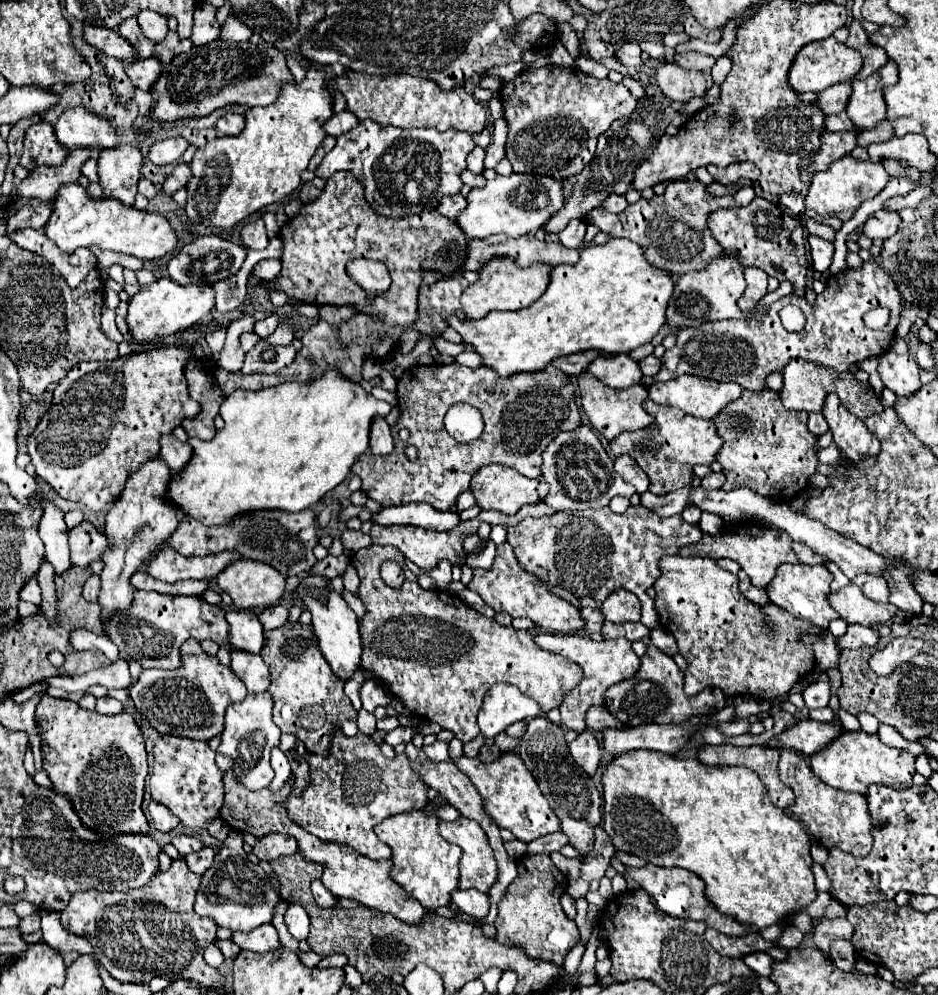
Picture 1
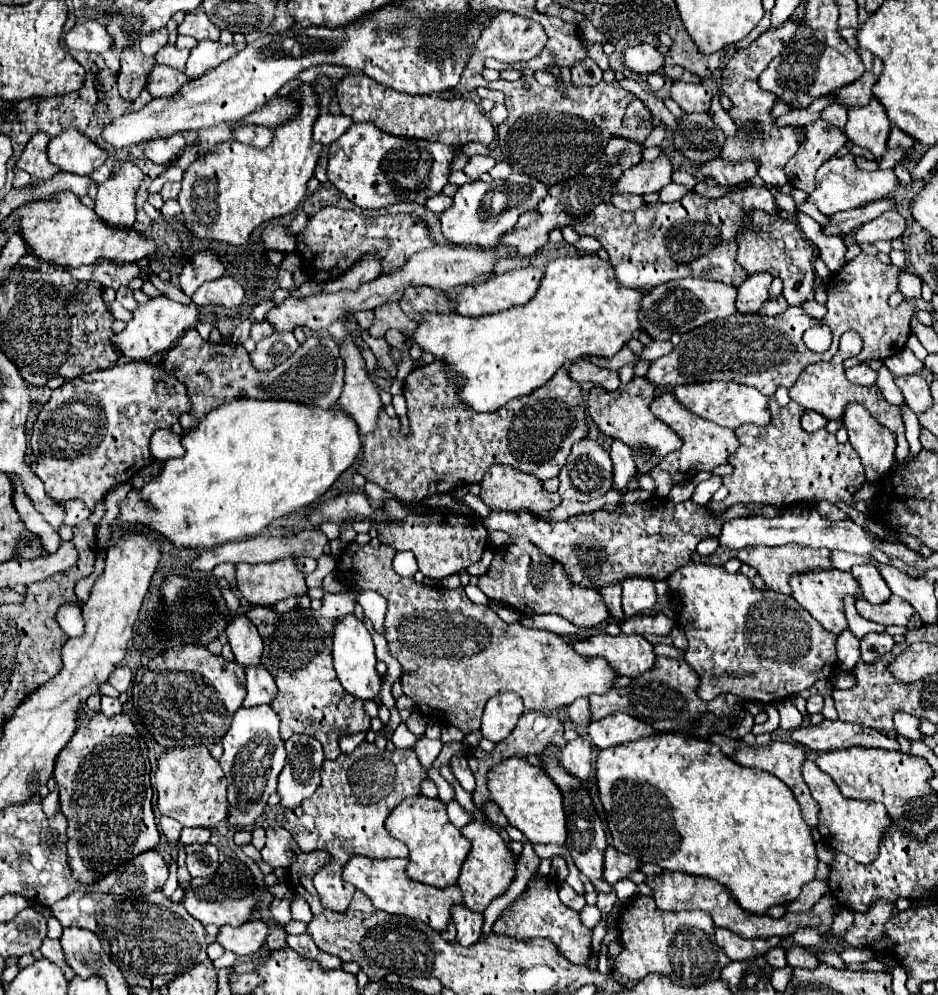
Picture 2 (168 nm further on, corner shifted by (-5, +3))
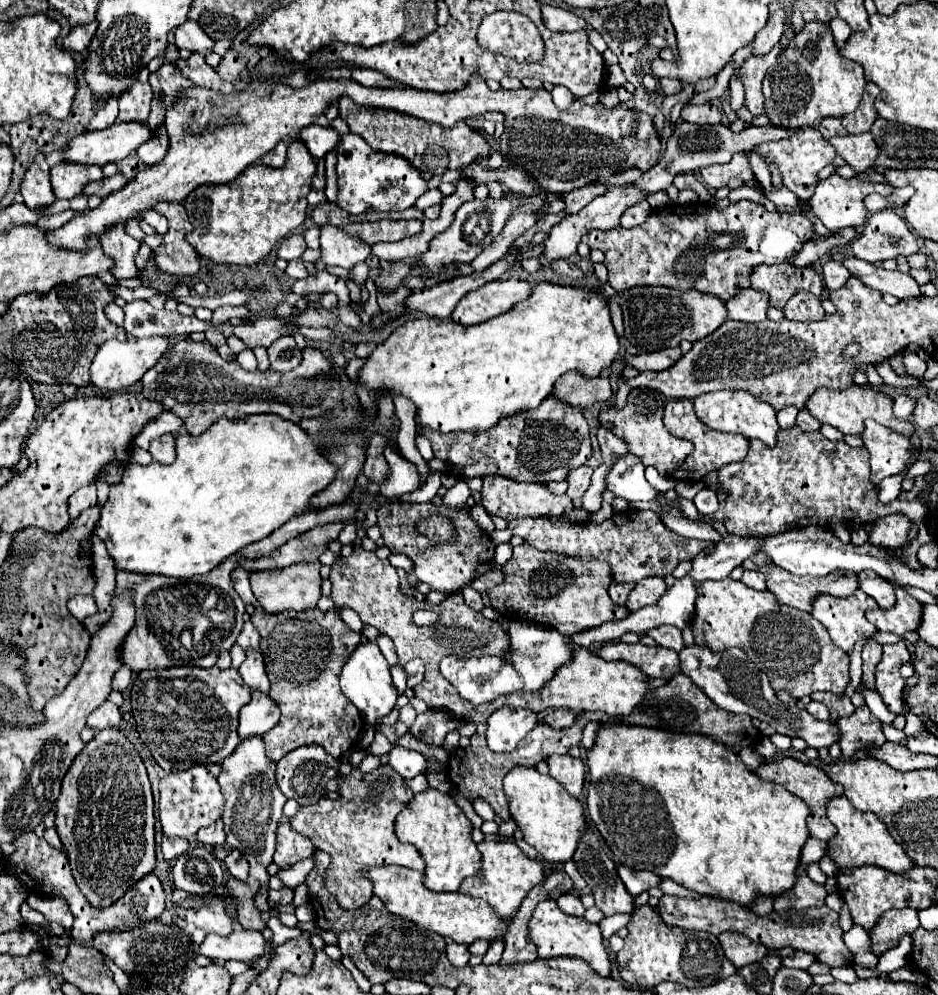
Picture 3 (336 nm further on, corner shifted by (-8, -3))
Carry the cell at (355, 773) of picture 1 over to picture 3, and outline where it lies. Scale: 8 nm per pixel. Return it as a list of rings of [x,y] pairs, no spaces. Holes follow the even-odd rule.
[[[381,765],[371,773],[353,769],[349,775],[339,775],[337,783],[339,799],[321,797],[315,805],[301,807],[297,815],[289,819],[289,823],[297,833],[309,837],[315,849],[331,855],[325,887],[337,897],[339,907],[359,909],[373,896],[373,884],[362,874],[365,865],[401,865],[419,871],[425,869],[419,851],[413,845],[399,843],[393,833],[395,817],[403,805],[413,799],[413,791],[391,765]]]

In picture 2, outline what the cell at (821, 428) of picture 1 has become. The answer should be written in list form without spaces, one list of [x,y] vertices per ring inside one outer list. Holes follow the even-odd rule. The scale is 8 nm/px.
[[[804,411],[804,415],[802,415],[800,421],[802,421],[802,429],[808,431],[808,433],[818,431],[818,429],[826,427],[826,423],[828,423],[828,419],[824,415],[816,413],[816,411]]]

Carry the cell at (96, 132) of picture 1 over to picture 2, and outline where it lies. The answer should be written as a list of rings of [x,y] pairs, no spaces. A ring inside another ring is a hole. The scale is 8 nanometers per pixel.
[[[68,129],[48,143],[48,159],[52,165],[58,165],[60,171],[90,175],[94,169],[106,163],[108,157],[80,131]]]

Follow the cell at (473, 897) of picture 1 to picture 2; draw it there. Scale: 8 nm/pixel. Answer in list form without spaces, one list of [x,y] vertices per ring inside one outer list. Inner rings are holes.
[[[458,905],[452,909],[452,917],[454,917],[454,925],[456,925],[456,941],[464,947],[470,947],[472,943],[476,943],[480,939],[480,929],[484,923],[484,917],[480,913],[470,911],[464,905]]]

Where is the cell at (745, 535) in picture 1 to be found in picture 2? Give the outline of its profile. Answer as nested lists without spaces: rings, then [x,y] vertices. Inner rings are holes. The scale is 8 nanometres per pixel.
[[[780,545],[780,547],[746,547],[740,551],[728,551],[728,549],[718,549],[714,555],[710,557],[700,557],[698,553],[692,553],[692,559],[696,563],[712,563],[712,565],[722,565],[728,561],[728,557],[736,557],[742,563],[748,563],[750,567],[754,567],[760,577],[766,581],[766,587],[784,595],[792,595],[788,577],[796,575],[796,573],[810,573],[816,569],[832,569],[832,559],[830,559],[830,551],[828,549],[814,549],[814,547],[804,547],[804,545]]]

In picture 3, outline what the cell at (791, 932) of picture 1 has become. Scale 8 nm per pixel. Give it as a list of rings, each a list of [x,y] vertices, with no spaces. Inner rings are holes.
[[[725,931],[719,935],[721,947],[725,951],[725,957],[739,969],[747,963],[757,963],[769,955],[769,949],[765,945],[759,945],[735,931]]]

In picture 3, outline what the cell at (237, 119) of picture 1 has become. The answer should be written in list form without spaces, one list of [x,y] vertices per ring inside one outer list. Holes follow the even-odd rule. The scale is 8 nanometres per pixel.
[[[281,141],[275,149],[267,151],[267,153],[261,157],[261,161],[263,161],[265,165],[269,165],[269,167],[281,167],[281,165],[285,163],[285,151],[287,151],[287,145],[289,145],[289,141]]]

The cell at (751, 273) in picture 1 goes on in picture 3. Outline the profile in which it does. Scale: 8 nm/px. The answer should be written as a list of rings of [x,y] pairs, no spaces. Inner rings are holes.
[[[753,287],[743,289],[743,293],[737,293],[731,301],[727,301],[729,319],[743,321],[743,323],[759,323],[767,317],[767,293],[755,291]]]

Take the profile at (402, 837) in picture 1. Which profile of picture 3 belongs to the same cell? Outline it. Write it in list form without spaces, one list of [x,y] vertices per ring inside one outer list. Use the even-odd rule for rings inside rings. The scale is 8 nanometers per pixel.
[[[427,789],[415,795],[407,807],[397,815],[395,835],[403,843],[417,847],[425,861],[425,887],[431,891],[457,891],[461,881],[481,867],[481,853],[471,839],[471,821],[455,805],[455,801],[439,793],[437,789]]]

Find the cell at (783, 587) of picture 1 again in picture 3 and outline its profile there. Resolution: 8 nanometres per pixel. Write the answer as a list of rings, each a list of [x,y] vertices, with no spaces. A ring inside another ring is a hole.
[[[857,589],[849,597],[833,597],[821,593],[813,599],[811,615],[823,623],[831,641],[845,653],[853,651],[859,639],[871,637],[877,629],[865,619],[867,609],[875,609],[875,601]]]

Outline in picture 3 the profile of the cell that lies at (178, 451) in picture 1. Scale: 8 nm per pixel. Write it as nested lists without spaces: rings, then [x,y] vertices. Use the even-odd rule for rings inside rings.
[[[165,433],[161,437],[157,437],[155,441],[151,441],[149,453],[153,455],[153,459],[161,465],[171,465],[175,461],[175,437],[171,433]]]

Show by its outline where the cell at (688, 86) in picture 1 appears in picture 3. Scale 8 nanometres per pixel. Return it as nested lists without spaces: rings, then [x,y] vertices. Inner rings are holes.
[[[699,103],[699,105],[685,105],[681,111],[681,119],[683,121],[691,121],[691,123],[719,123],[721,121],[721,111],[711,105],[711,103]]]

